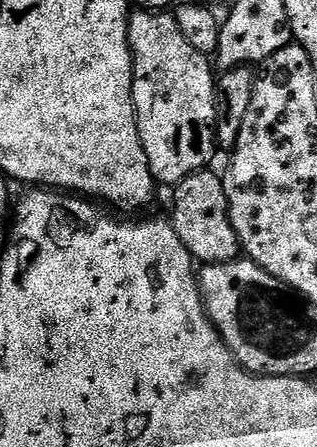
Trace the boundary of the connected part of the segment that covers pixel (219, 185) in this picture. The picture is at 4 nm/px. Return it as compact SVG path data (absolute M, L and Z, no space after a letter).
M210 172L193 173L191 177L185 177L179 185L173 186L174 210L168 213L168 217L176 235L180 235L180 243L188 247L195 262L216 265L235 260L239 256L240 246L230 222L230 208L223 178Z

